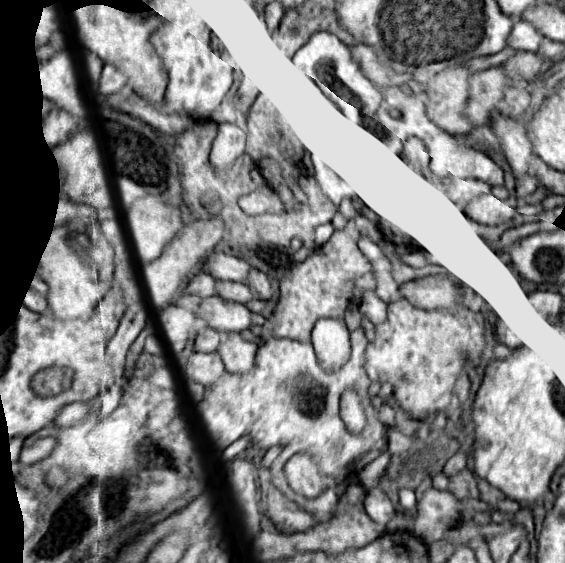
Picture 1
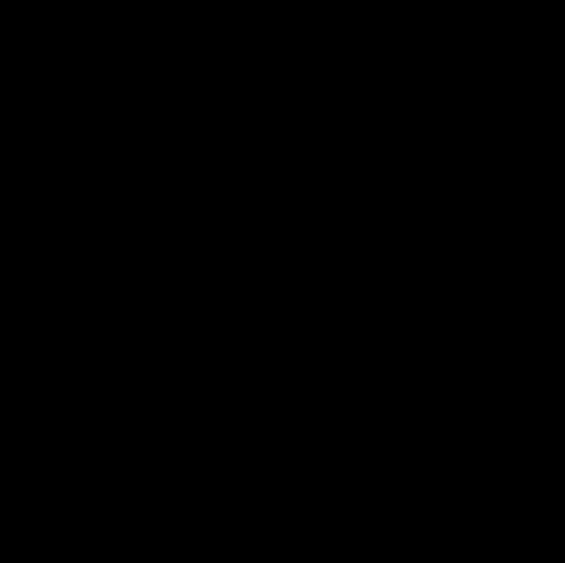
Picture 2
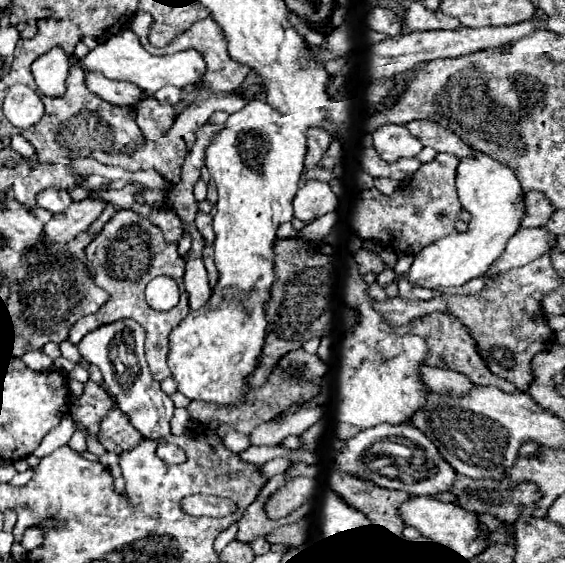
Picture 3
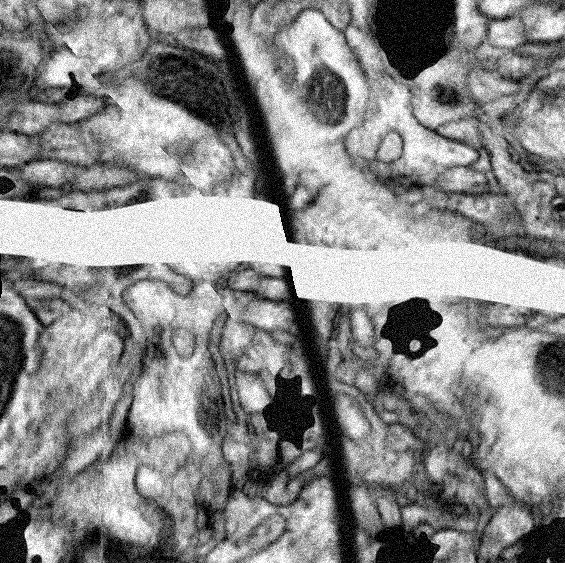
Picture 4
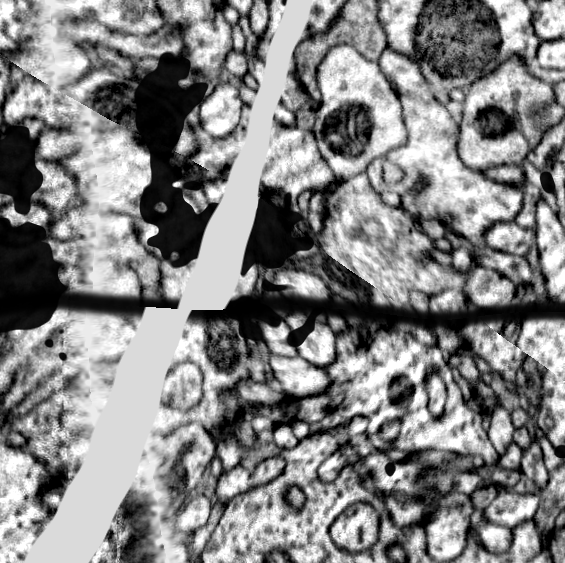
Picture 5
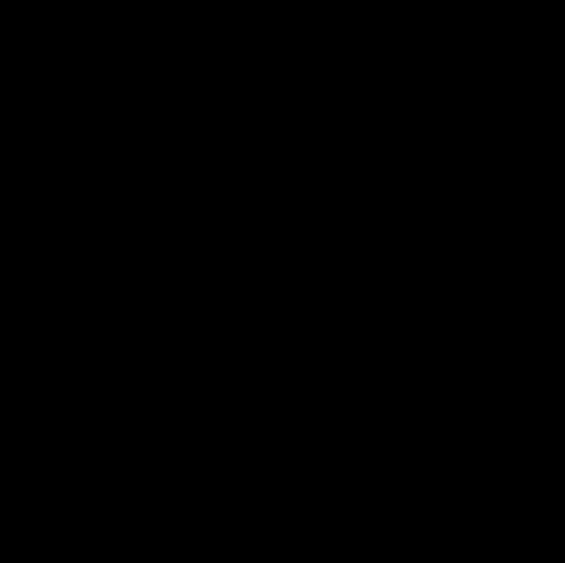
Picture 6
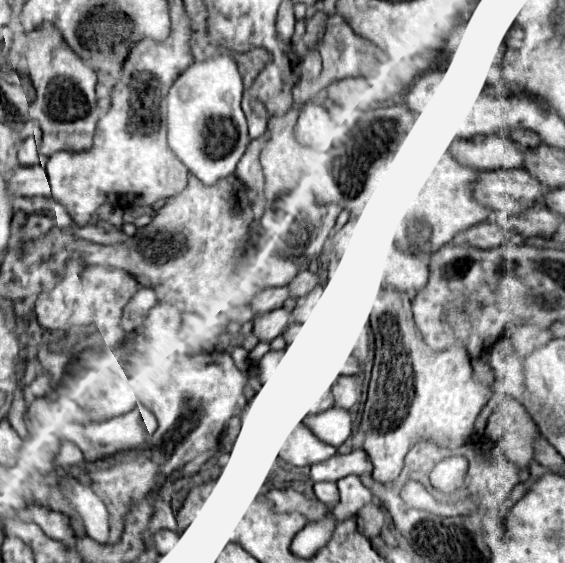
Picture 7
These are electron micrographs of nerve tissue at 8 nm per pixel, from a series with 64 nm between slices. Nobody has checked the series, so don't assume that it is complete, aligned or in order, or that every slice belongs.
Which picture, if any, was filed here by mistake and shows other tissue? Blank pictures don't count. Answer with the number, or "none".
3

